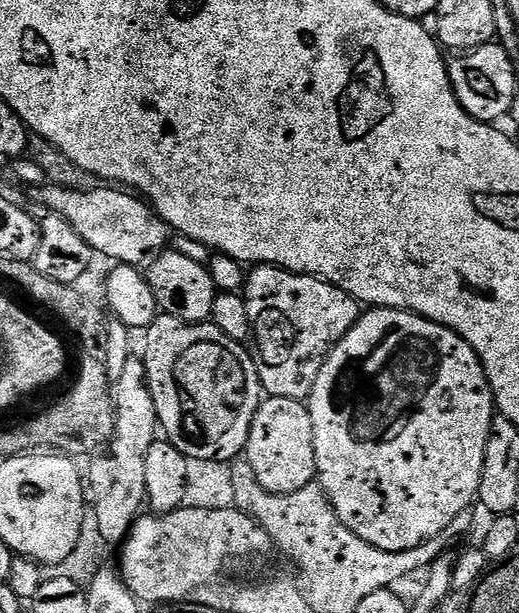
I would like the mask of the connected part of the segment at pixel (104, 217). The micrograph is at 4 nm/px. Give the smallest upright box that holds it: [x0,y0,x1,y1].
[38,186,172,266]

